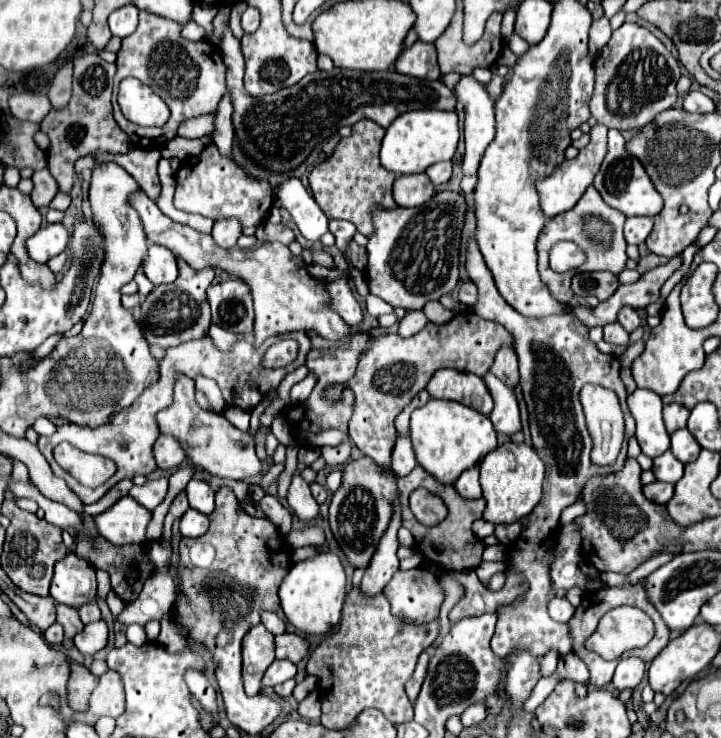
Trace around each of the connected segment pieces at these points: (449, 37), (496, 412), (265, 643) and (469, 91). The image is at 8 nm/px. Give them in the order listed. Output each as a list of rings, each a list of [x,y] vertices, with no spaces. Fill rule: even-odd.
[[[459,2],[457,8],[455,8],[455,16],[451,18],[451,24],[447,26],[447,32],[443,32],[443,34],[435,40],[441,72],[443,72],[443,74],[447,74],[447,72],[471,74],[475,68],[491,68],[491,64],[495,62],[495,58],[497,58],[499,52],[501,52],[501,50],[495,50],[495,48],[501,48],[501,44],[503,44],[501,32],[499,32],[499,28],[501,28],[501,18],[503,18],[503,14],[493,12],[486,22],[481,42],[475,44],[475,46],[467,46],[467,44],[463,44],[463,40],[461,40],[461,36],[463,36],[463,4]]]
[[[491,372],[485,374],[485,384],[493,396],[493,412],[489,414],[489,420],[493,422],[495,430],[511,436],[521,430],[521,420],[519,420],[519,406],[515,400],[515,394],[509,386],[505,386],[499,378],[495,378]]]
[[[263,624],[251,628],[241,644],[243,658],[243,684],[247,696],[255,696],[261,690],[261,678],[275,660],[273,634]]]
[[[461,76],[455,84],[455,96],[465,106],[465,160],[463,174],[477,174],[479,160],[495,136],[493,102],[481,82],[473,76]]]

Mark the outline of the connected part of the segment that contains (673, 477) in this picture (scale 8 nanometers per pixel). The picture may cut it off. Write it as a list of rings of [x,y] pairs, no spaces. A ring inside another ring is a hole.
[[[667,450],[661,456],[653,458],[653,468],[651,470],[653,470],[653,474],[659,482],[675,484],[683,476],[683,464],[679,460],[675,460],[671,450]]]

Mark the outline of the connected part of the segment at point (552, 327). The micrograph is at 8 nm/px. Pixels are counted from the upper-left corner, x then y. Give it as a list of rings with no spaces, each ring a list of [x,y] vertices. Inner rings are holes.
[[[473,238],[467,240],[467,262],[465,270],[469,280],[479,290],[479,300],[471,306],[471,310],[485,318],[499,322],[515,336],[515,352],[519,358],[519,372],[521,372],[521,388],[523,398],[529,408],[529,426],[531,426],[531,438],[533,446],[539,454],[539,458],[547,466],[545,474],[545,488],[543,498],[535,506],[533,514],[525,520],[521,538],[517,540],[519,546],[511,548],[509,560],[513,562],[511,572],[523,572],[529,590],[521,594],[517,600],[513,600],[509,606],[497,610],[499,620],[495,634],[491,638],[491,650],[497,656],[507,656],[509,652],[521,648],[531,652],[533,656],[543,656],[549,650],[557,650],[561,656],[567,652],[573,652],[573,644],[569,638],[567,624],[551,620],[547,614],[547,602],[555,596],[549,580],[549,556],[555,546],[557,534],[559,534],[559,514],[565,506],[577,502],[585,482],[592,476],[606,476],[621,470],[627,458],[628,441],[635,434],[635,420],[631,418],[627,410],[627,392],[623,388],[623,382],[619,378],[619,360],[613,354],[603,354],[597,350],[597,346],[589,340],[589,330],[573,316],[545,316],[545,318],[525,318],[517,310],[513,310],[495,288],[491,272],[485,268],[485,260],[477,248],[477,242]],[[583,384],[599,384],[603,388],[613,390],[619,396],[621,408],[623,408],[625,421],[624,443],[613,465],[597,466],[591,462],[591,438],[585,428],[583,410],[579,404],[579,390]]]

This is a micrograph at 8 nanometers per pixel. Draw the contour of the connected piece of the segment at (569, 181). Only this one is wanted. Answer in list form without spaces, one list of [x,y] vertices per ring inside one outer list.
[[[595,124],[591,128],[591,142],[583,150],[579,150],[579,156],[573,158],[573,160],[565,160],[551,176],[547,176],[545,180],[541,180],[537,184],[539,198],[541,198],[541,208],[543,208],[547,218],[551,218],[559,212],[571,210],[577,204],[577,200],[583,196],[587,186],[593,184],[595,172],[599,172],[599,166],[601,166],[605,154],[607,154],[607,128],[603,128],[601,124]]]

